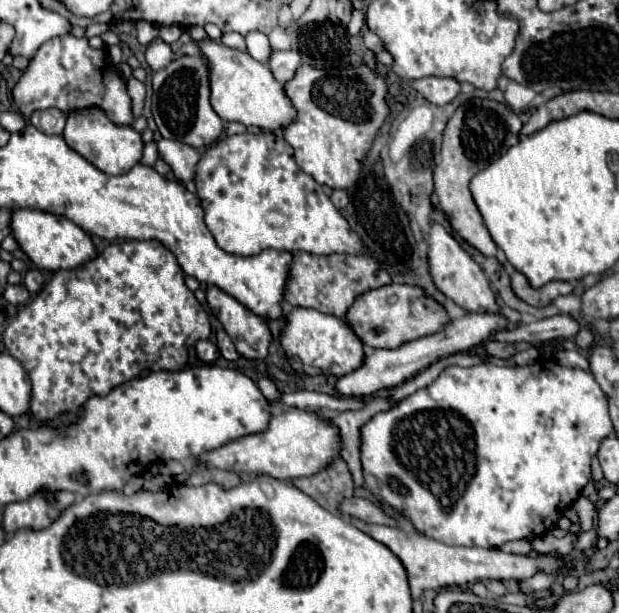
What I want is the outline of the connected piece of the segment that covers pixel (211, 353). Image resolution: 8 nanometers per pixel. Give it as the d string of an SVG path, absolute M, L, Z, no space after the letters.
M210 339L199 340L196 343L196 353L204 363L214 363L220 357L218 347Z

